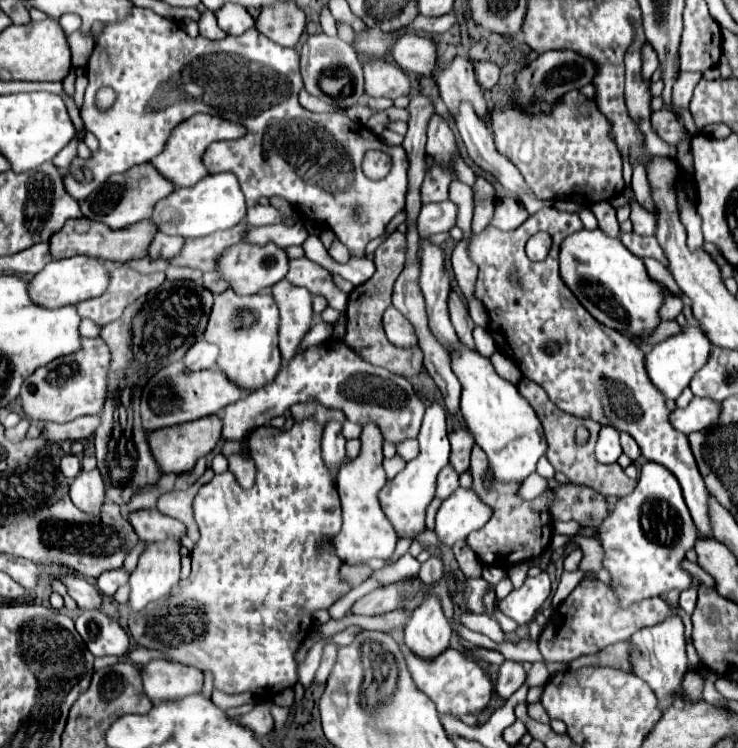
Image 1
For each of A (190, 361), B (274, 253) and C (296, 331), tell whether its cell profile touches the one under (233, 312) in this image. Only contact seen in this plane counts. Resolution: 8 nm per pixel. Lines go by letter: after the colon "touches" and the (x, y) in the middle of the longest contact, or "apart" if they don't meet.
A: touches (216, 346)
B: touches (247, 294)
C: touches (279, 323)

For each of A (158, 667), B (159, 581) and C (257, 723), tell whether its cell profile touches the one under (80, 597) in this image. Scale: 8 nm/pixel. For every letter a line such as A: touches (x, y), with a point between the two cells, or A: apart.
A: apart
B: apart
C: apart

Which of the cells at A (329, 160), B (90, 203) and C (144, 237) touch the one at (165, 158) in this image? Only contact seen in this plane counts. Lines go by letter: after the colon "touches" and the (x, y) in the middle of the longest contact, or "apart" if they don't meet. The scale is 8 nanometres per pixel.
A: touches (212, 143)
B: touches (161, 174)
C: apart

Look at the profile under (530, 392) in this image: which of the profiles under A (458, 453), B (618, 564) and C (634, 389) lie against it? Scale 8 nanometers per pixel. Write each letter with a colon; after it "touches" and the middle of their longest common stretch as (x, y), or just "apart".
A: apart
B: touches (631, 492)
C: touches (557, 406)

